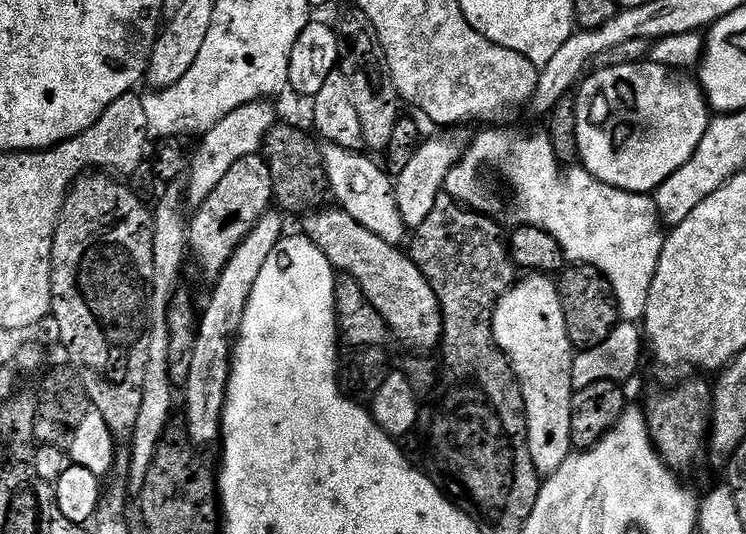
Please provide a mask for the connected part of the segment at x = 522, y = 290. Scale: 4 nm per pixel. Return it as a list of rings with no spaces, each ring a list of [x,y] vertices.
[[[548,274],[525,277],[525,280],[517,279],[497,302],[492,316],[492,337],[507,356],[520,383],[528,419],[530,458],[541,477],[547,478],[574,451],[570,430],[574,345],[566,330],[557,281]]]

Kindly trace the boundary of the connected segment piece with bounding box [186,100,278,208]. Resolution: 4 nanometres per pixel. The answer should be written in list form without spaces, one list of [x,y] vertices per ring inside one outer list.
[[[263,100],[239,107],[201,135],[201,142],[196,154],[189,159],[186,172],[186,200],[191,207],[197,208],[204,203],[238,159],[261,151],[268,132],[278,120],[275,110],[268,104],[271,103]]]

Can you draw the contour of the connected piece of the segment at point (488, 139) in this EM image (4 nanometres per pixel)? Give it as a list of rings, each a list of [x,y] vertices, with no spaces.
[[[540,130],[533,136],[484,132],[473,142],[472,149],[461,155],[444,183],[445,193],[479,213],[489,211],[488,192],[480,177],[484,163],[504,172],[516,199],[520,224],[533,224],[546,230],[564,251],[565,261],[597,268],[614,290],[621,321],[643,321],[650,282],[654,282],[666,239],[660,212],[651,195],[610,186],[591,176],[582,166],[565,167],[554,154],[547,131]]]

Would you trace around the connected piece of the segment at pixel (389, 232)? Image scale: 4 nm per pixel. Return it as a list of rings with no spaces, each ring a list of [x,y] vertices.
[[[329,143],[323,149],[323,154],[324,169],[328,175],[328,187],[334,200],[336,196],[335,203],[348,212],[350,218],[362,222],[362,226],[366,226],[366,230],[378,234],[378,238],[397,246],[403,245],[406,225],[398,210],[393,177],[383,167],[380,169],[371,160],[371,158],[373,159],[371,155],[363,156],[365,153],[360,150],[343,148],[338,144]]]

